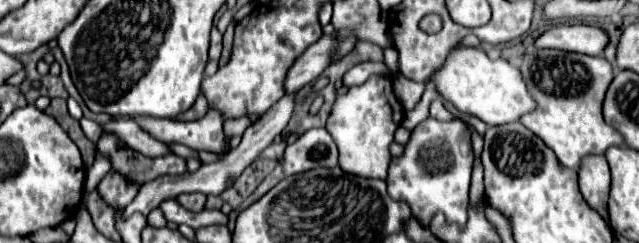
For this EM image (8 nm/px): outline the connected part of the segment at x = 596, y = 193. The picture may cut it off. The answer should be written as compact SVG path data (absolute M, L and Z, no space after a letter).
M587 156L579 168L579 188L589 204L605 222L609 222L607 198L611 192L611 172L605 156Z

